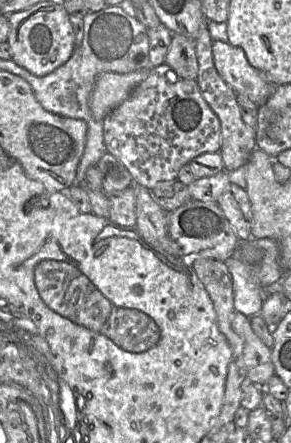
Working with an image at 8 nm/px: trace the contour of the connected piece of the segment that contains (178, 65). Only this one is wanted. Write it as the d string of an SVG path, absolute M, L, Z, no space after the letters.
M173 34L165 63L183 79L196 80L198 59L195 40L180 34Z

